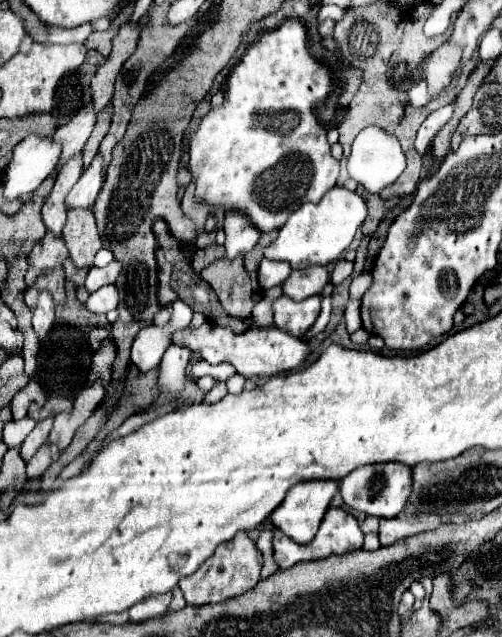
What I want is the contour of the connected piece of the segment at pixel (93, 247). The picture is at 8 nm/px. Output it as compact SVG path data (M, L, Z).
M69 210L67 224L63 228L63 240L69 256L77 268L91 268L95 254L101 250L101 238L95 228L91 210Z

